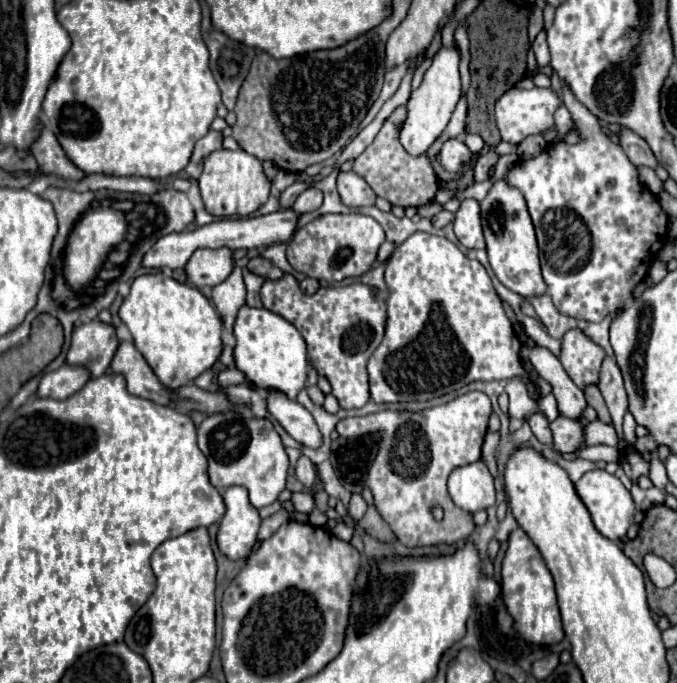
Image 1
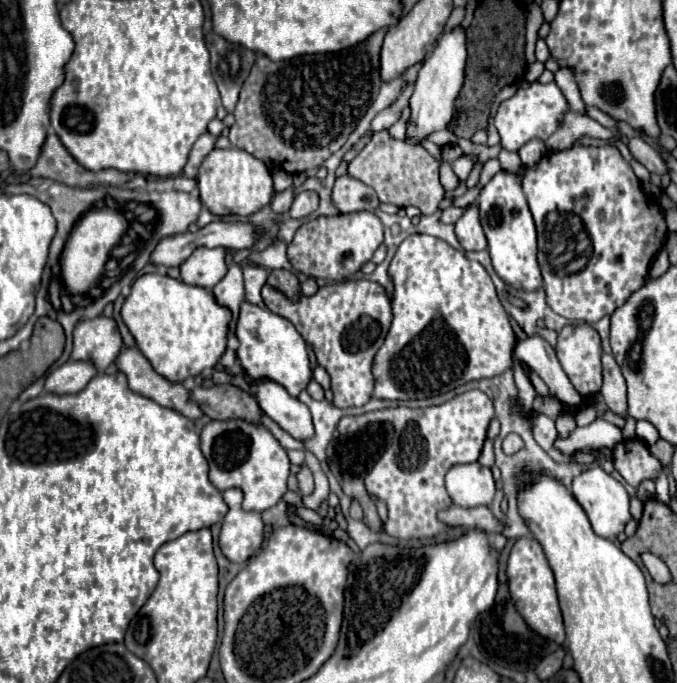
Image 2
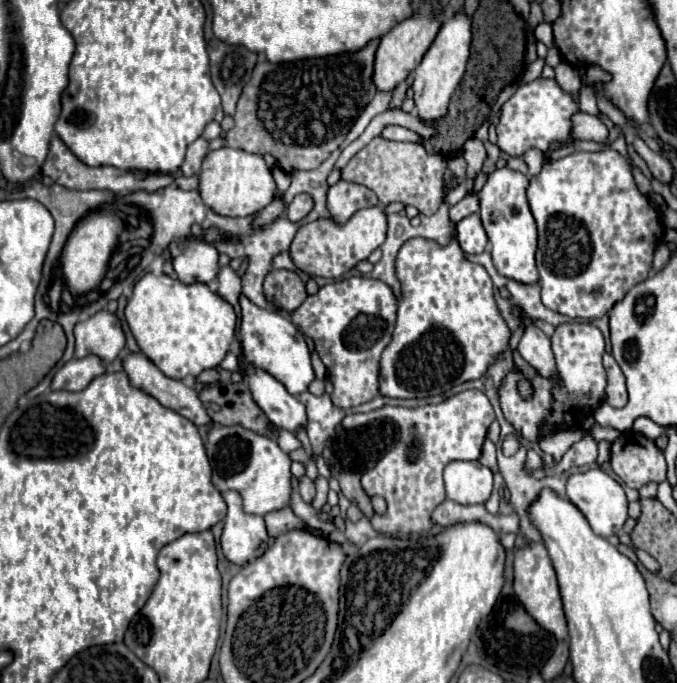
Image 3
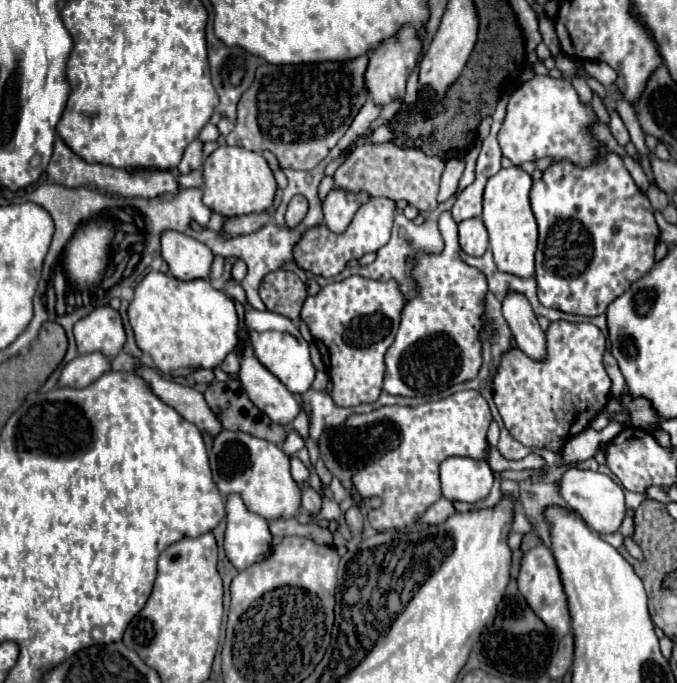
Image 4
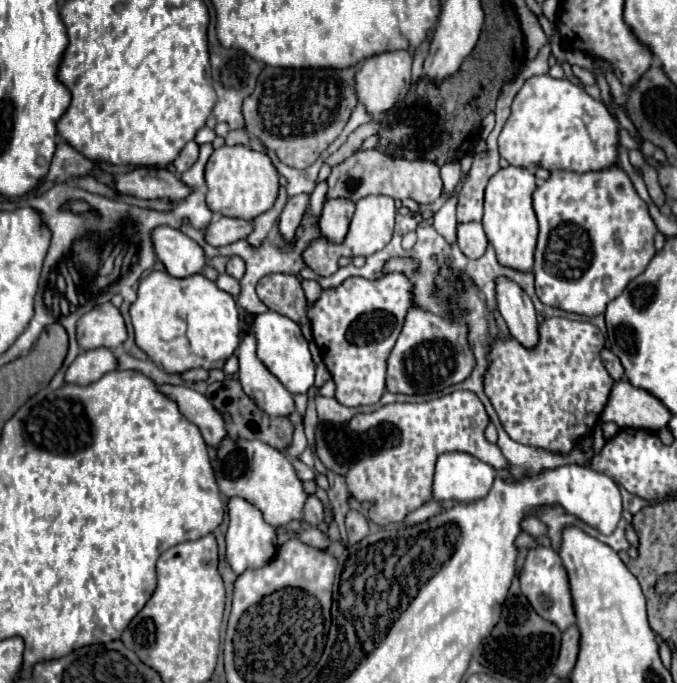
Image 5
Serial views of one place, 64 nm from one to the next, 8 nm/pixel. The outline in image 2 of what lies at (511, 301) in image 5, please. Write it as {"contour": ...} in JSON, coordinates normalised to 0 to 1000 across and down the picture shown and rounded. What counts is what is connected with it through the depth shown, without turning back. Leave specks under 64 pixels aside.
{"contour":[[[783,492],[777,498],[768,498],[762,507],[762,524],[768,530],[777,530],[806,559],[812,577],[830,589],[833,603],[851,606],[851,600],[863,594],[863,583],[842,562],[836,545],[830,542],[821,524],[818,510],[806,498],[801,498],[798,492]]]}

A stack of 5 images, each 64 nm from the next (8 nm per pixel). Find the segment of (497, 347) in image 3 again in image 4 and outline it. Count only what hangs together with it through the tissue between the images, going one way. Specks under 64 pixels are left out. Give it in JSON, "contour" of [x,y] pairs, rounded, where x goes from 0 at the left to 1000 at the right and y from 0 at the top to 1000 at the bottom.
{"contour":[[[656,310],[647,322],[650,340],[656,346],[656,366],[650,372],[638,369],[609,369],[609,410],[614,416],[614,433],[603,439],[594,451],[594,469],[585,489],[582,504],[573,510],[567,521],[570,548],[567,548],[567,574],[579,580],[635,580],[647,577],[650,571],[659,571],[668,562],[679,562],[688,556],[697,556],[706,551],[712,539],[712,495],[709,486],[721,474],[718,466],[718,428],[721,413],[718,404],[688,387],[679,378],[679,360],[677,360],[677,337],[674,325],[665,310]]]}

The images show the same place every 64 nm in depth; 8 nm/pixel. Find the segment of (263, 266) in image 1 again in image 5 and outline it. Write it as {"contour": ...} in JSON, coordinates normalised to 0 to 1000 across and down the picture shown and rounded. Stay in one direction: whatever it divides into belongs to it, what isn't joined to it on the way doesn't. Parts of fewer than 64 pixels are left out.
{"contour":[[[396,401],[381,413],[381,436],[405,457],[440,474],[455,474],[452,433],[434,401]]]}

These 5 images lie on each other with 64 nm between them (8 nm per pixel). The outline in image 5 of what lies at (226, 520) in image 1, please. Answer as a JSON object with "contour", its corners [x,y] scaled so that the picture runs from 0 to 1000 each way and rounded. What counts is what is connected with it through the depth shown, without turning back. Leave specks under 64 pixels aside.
{"contour":[[[340,729],[337,735],[337,779],[334,779],[334,817],[349,840],[366,832],[384,832],[396,826],[408,808],[408,776],[390,761],[387,750],[366,738],[360,729]]]}

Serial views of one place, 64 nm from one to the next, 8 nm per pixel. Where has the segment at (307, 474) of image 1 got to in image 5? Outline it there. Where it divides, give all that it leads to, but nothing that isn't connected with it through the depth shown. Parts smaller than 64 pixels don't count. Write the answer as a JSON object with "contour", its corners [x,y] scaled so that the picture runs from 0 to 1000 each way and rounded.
{"contour":[[[455,723],[452,738],[449,738],[449,761],[455,767],[473,767],[479,761],[479,741],[467,729],[467,723]]]}

